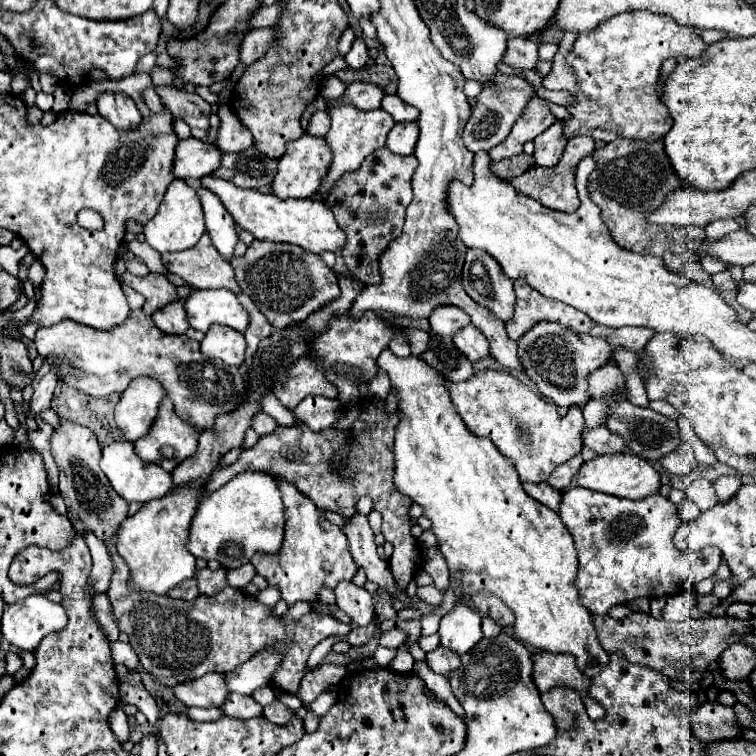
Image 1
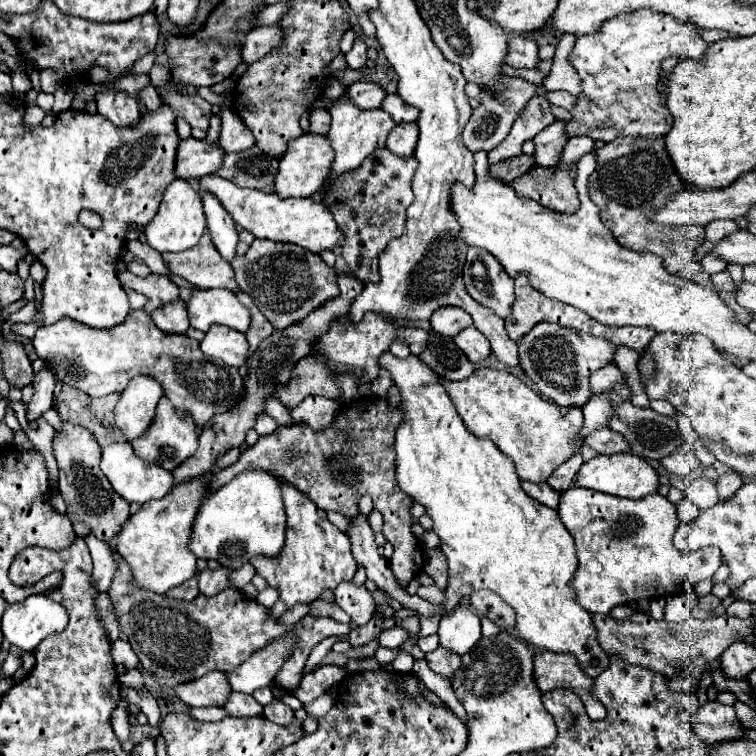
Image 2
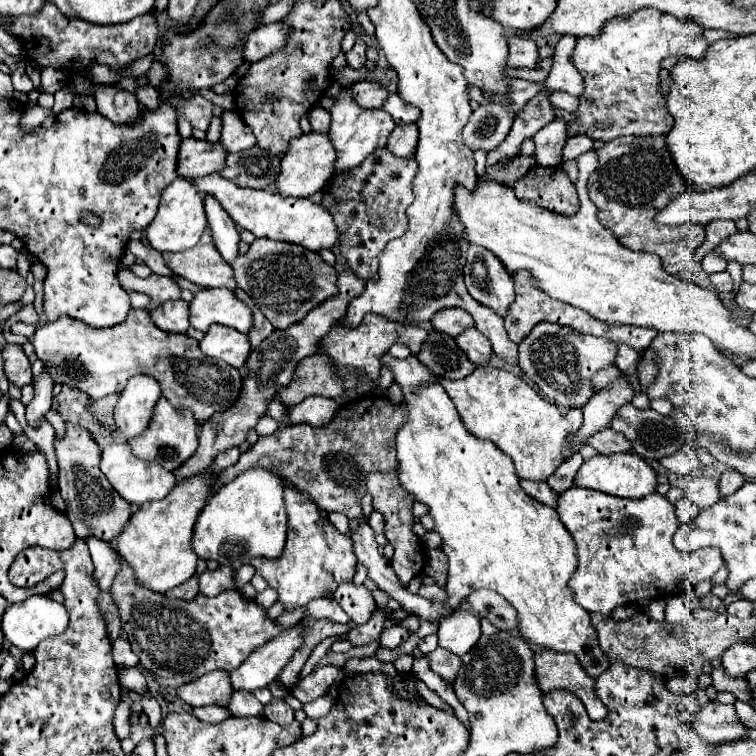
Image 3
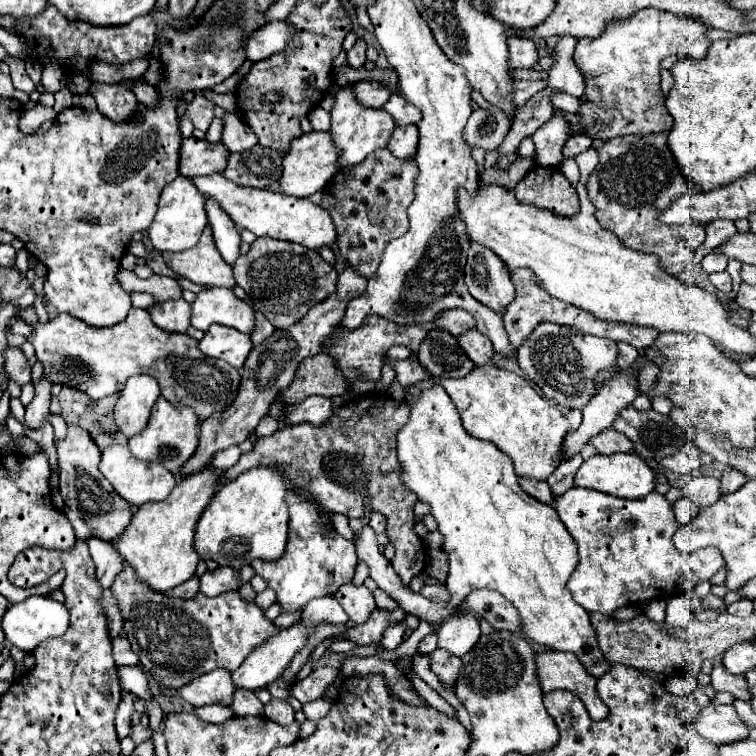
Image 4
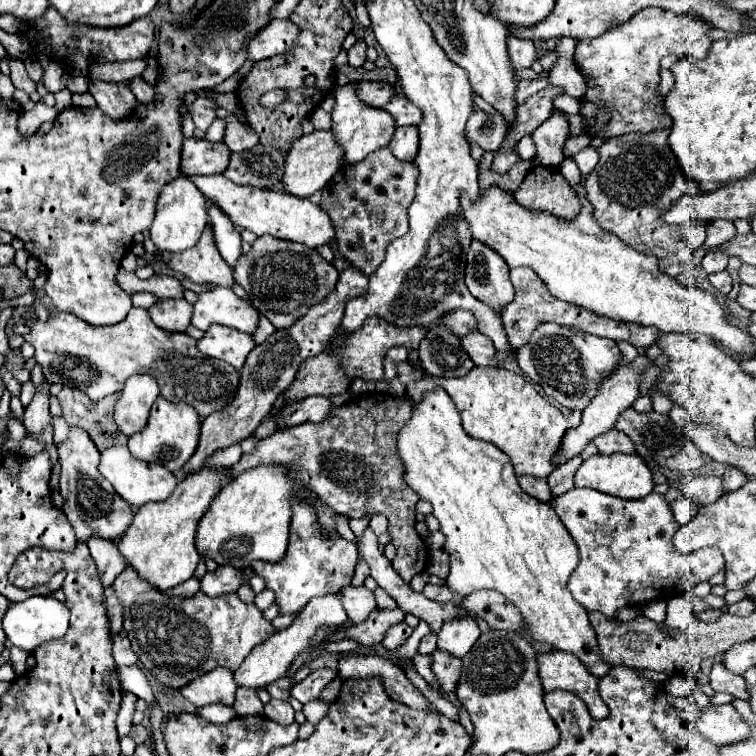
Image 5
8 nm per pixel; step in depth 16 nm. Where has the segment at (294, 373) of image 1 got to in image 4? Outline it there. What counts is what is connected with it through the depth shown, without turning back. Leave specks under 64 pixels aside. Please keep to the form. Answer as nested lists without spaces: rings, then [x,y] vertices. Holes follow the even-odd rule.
[[[320,352],[300,364],[292,384],[282,392],[282,400],[284,404],[296,404],[312,394],[332,398],[344,394],[346,390],[346,380],[336,364],[336,358]]]

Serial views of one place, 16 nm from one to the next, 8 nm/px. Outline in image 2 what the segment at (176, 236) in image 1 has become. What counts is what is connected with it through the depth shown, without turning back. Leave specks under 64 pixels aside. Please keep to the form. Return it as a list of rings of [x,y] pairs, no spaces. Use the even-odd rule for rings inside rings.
[[[176,178],[164,190],[164,198],[160,202],[158,214],[148,224],[148,228],[144,228],[144,234],[146,234],[148,244],[158,252],[182,252],[182,250],[192,248],[200,240],[204,228],[206,228],[206,218],[204,218],[202,200],[200,200],[198,190],[188,180]]]

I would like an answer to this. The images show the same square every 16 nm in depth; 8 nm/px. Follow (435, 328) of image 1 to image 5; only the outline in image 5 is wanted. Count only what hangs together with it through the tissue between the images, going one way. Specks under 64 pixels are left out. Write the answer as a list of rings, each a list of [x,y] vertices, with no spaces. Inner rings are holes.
[[[466,310],[450,312],[446,318],[440,320],[440,324],[450,324],[450,328],[452,328],[458,336],[466,336],[466,334],[478,330],[478,324],[476,324],[474,314],[472,314],[472,312],[466,312]]]

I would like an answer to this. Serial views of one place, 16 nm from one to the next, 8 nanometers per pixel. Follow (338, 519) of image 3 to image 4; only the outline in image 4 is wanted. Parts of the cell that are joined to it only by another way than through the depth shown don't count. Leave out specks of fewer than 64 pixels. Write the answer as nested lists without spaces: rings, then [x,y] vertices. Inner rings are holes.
[[[338,513],[333,514],[332,520],[339,534],[344,536],[344,538],[348,540],[353,540],[354,534],[351,528],[349,527],[349,519],[347,516],[344,516],[343,514],[338,514]]]

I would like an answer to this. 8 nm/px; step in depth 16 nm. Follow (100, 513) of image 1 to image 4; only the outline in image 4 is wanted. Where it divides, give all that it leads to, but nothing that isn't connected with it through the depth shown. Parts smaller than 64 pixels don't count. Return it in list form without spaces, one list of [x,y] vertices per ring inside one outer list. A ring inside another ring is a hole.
[[[68,426],[68,438],[62,442],[56,442],[56,450],[58,450],[58,464],[60,464],[60,494],[64,498],[64,514],[68,516],[68,520],[76,532],[76,538],[88,540],[92,536],[98,536],[98,538],[108,540],[108,538],[120,536],[132,520],[132,510],[130,510],[130,504],[124,502],[124,498],[116,496],[116,490],[112,488],[112,484],[108,484],[108,480],[98,470],[100,450],[92,442],[90,434],[80,426]]]

